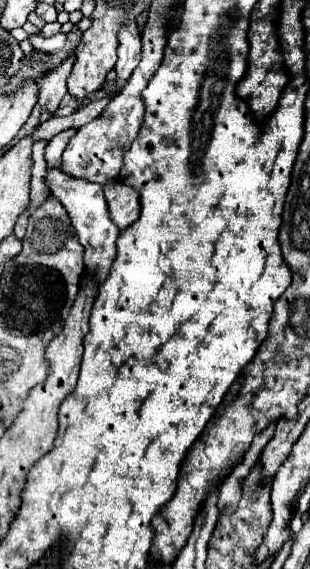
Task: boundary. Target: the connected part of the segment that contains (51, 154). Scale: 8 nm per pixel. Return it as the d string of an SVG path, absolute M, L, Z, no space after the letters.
M75 127L65 129L65 131L57 133L57 135L47 143L47 147L45 147L45 161L47 161L49 167L61 165L61 153L63 153L63 149L67 147L67 141L75 135L75 131L77 131Z

